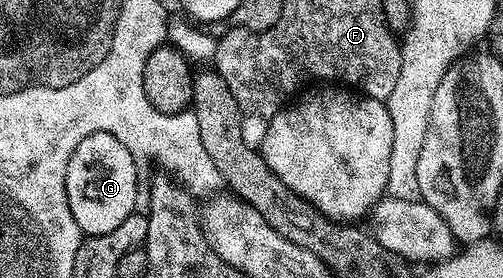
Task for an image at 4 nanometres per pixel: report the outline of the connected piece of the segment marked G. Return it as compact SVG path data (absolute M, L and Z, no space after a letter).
M96 131L83 137L83 141L79 141L79 145L71 153L65 170L65 188L67 189L67 201L71 205L71 217L75 217L82 233L86 236L111 233L111 229L123 225L123 221L127 221L127 217L138 210L137 166L139 166L138 160L115 136Z

